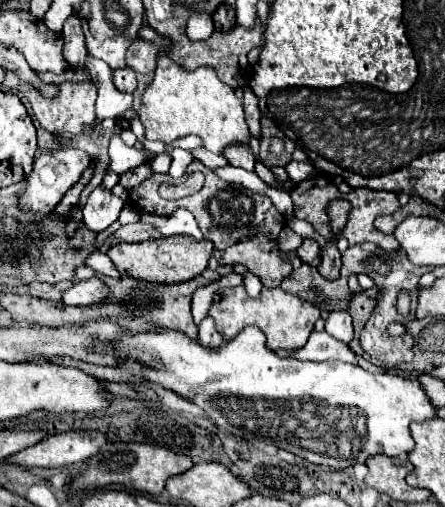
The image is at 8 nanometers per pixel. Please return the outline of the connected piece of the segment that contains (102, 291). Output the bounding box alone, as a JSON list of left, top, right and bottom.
[61,279,107,307]

